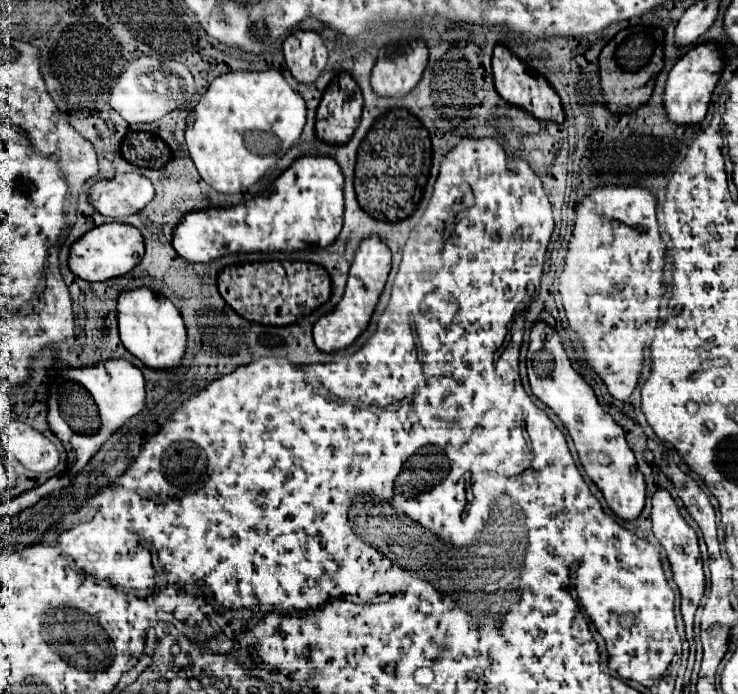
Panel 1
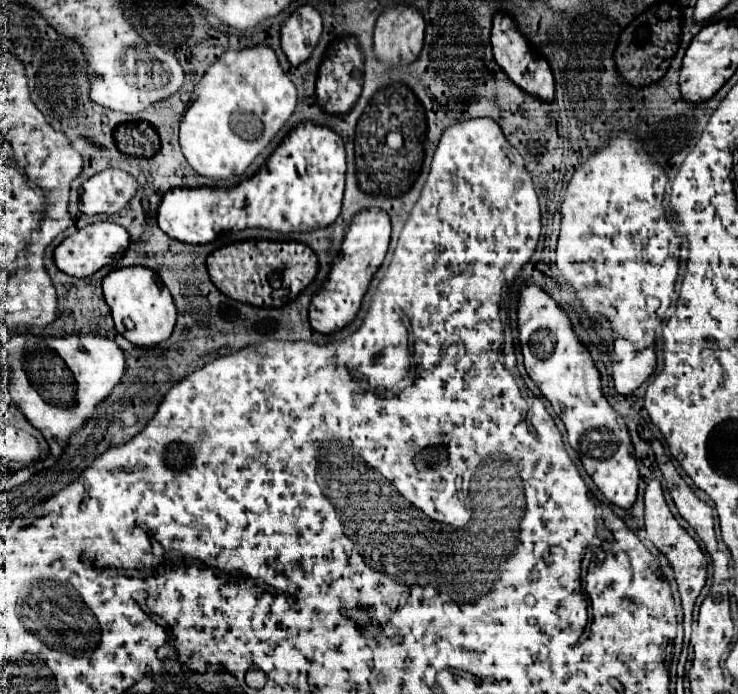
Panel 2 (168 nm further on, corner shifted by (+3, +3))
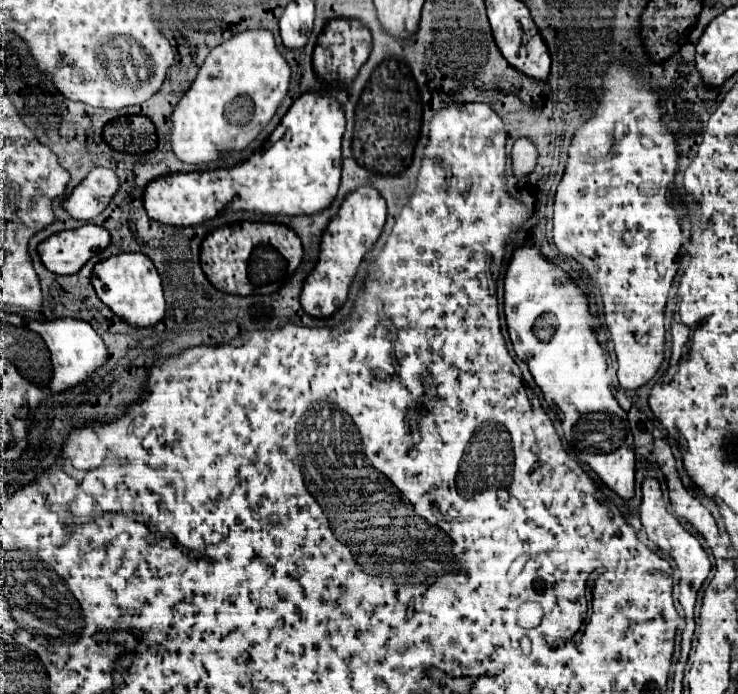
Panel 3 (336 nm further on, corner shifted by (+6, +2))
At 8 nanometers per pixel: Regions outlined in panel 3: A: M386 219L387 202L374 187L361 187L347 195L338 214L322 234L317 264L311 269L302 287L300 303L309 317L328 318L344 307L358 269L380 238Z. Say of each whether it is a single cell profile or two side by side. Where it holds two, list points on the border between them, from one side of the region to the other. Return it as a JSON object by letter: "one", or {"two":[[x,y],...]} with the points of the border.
{"A":"one"}

